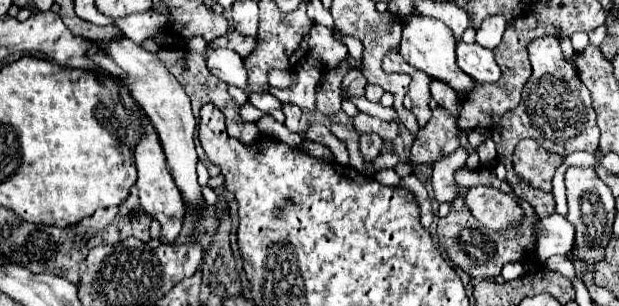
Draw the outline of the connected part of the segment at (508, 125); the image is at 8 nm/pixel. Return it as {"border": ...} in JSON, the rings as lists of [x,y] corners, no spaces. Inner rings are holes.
{"border":[[[540,37],[534,39],[528,47],[530,63],[532,63],[532,77],[522,89],[522,101],[516,109],[506,111],[500,117],[500,123],[496,125],[494,133],[494,143],[498,151],[498,161],[504,163],[508,171],[508,183],[516,191],[518,197],[526,199],[538,213],[538,217],[548,217],[554,213],[554,193],[552,191],[542,191],[526,185],[512,169],[508,161],[512,161],[514,147],[518,141],[530,137],[538,141],[544,149],[550,153],[556,153],[560,157],[568,157],[574,151],[586,151],[586,153],[596,153],[598,151],[598,141],[600,141],[600,129],[596,123],[596,113],[590,101],[590,91],[582,81],[578,79],[578,73],[574,67],[568,65],[564,59],[564,53],[554,37]]]}

